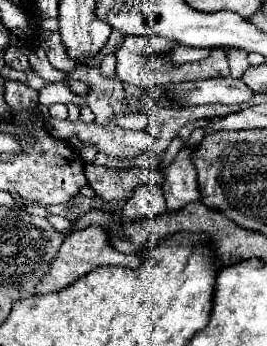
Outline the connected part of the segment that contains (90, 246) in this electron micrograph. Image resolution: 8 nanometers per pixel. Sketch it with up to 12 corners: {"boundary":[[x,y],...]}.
{"boundary":[[105,227],[67,235],[35,295],[61,291],[97,265],[137,267]]}

